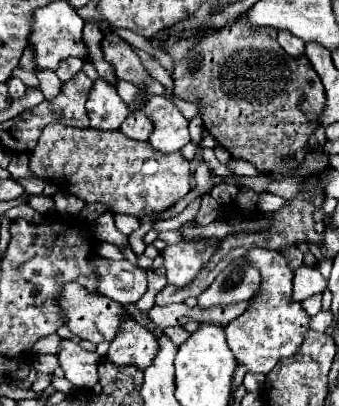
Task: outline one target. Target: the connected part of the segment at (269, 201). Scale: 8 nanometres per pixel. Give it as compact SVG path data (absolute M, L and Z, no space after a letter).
M262 193L259 195L257 207L263 213L268 213L280 210L286 205L288 205L288 202L279 196L270 193Z

